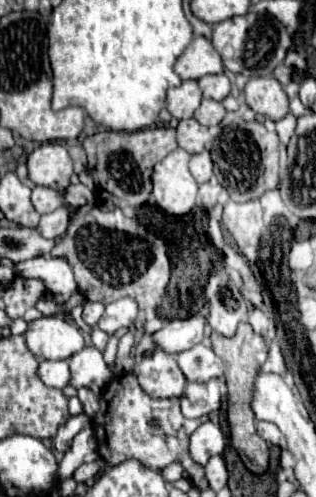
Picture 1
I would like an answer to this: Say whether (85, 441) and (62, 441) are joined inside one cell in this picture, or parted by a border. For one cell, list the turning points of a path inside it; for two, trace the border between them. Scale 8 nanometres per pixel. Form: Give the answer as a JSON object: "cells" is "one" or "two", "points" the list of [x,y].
{"cells":"two","points":[[61,455],[64,455],[71,448],[75,435],[83,427],[91,423]]}

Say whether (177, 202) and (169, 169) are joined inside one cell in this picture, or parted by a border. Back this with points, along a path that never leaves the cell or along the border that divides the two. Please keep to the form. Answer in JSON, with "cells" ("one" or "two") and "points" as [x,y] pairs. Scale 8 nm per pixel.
{"cells":"one","points":[[173,186]]}

